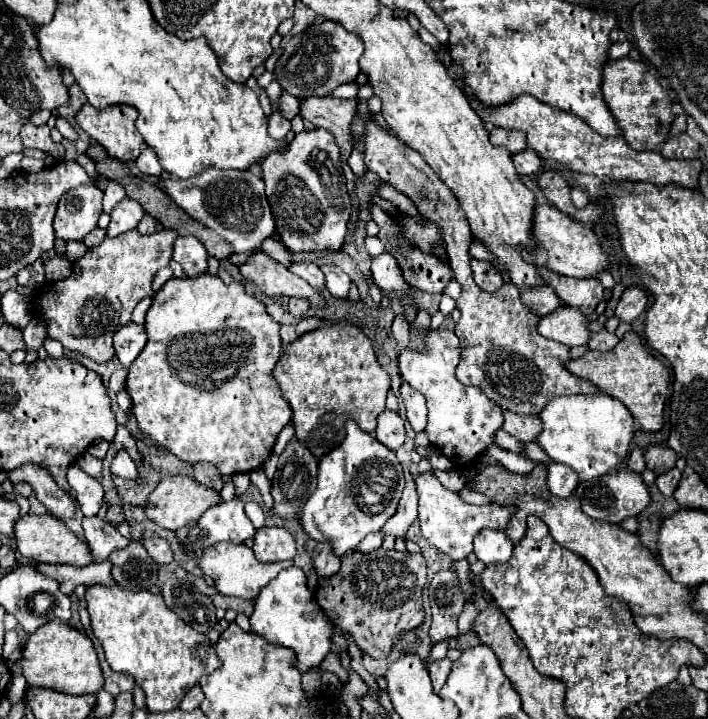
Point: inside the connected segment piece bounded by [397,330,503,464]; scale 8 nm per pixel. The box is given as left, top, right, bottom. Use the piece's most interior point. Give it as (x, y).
(462, 420)

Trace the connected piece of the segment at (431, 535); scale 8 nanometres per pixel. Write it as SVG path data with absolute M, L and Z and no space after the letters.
M423 472L415 480L415 486L419 496L419 524L425 540L453 560L467 558L473 552L473 538L481 530L487 528L503 530L507 526L507 520L511 520L511 512L515 512L515 508L503 508L503 504L487 504L487 506L465 504L457 492L445 490L431 472Z

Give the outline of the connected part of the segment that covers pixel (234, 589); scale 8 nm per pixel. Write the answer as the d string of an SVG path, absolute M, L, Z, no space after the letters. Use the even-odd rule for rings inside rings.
M219 542L211 548L203 548L201 556L195 552L195 548L191 548L189 544L183 544L183 550L185 554L197 562L197 566L203 570L205 576L209 576L213 582L215 582L215 588L221 592L221 594L227 594L227 596L237 596L237 598L245 598L245 600L255 600L259 590L269 582L273 580L281 568L289 568L293 566L293 560L287 560L283 562L275 562L275 564L261 564L255 560L253 556L253 550L245 544L231 544L231 542Z

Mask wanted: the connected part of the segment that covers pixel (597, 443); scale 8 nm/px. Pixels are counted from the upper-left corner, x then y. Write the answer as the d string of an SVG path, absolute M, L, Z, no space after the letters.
M579 394L579 396L555 396L547 402L541 418L541 432L535 442L547 452L553 462L567 464L577 472L579 482L599 478L623 462L629 452L633 438L633 416L631 412L615 398L607 394Z

